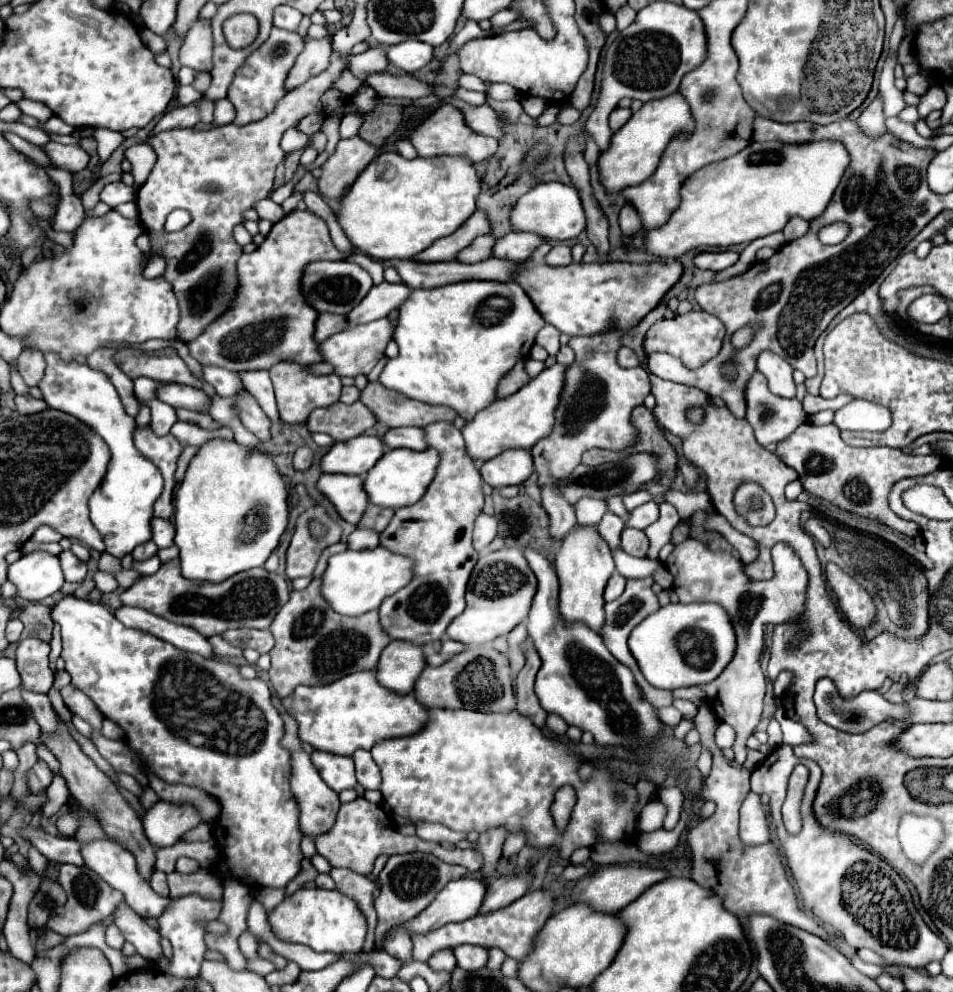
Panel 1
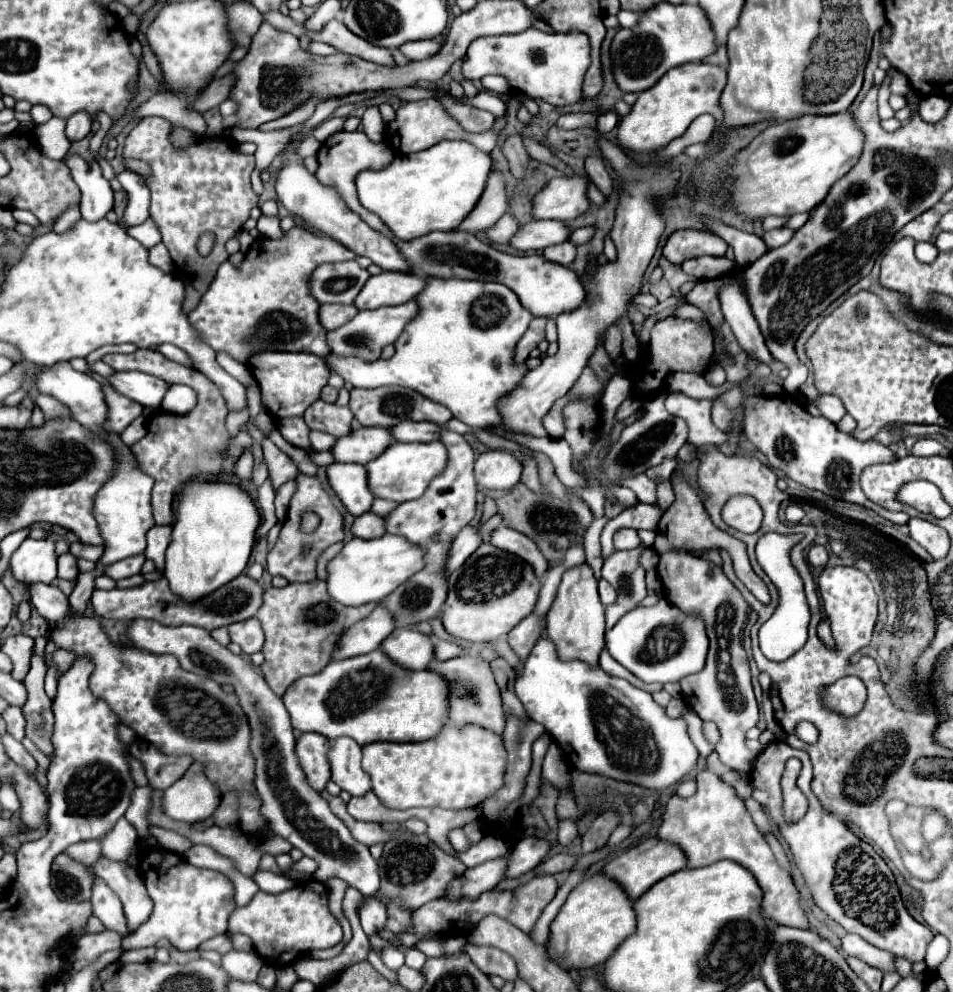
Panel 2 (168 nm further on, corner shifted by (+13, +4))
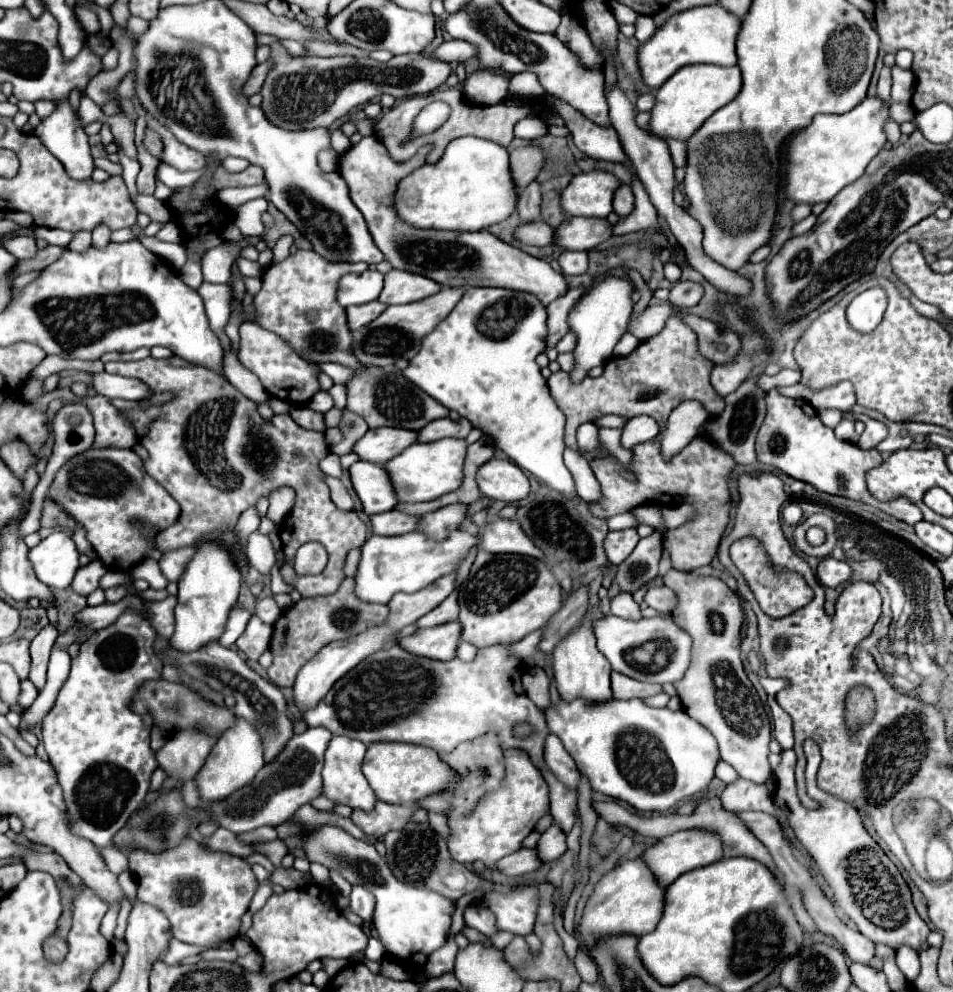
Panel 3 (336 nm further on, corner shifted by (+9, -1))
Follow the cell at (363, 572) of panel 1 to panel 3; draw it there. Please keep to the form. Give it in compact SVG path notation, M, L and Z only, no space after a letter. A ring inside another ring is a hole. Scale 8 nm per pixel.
M461 528L451 530L445 540L427 538L423 532L409 532L393 538L371 536L361 548L363 558L355 576L357 596L365 602L387 604L397 592L417 592L435 582L437 578L443 578L457 570L459 562L473 546L479 546L479 538L471 536L467 530Z

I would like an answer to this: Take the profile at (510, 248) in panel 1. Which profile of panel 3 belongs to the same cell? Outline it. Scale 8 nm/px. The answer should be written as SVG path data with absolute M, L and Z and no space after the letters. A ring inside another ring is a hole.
M573 216L557 228L557 246L567 250L593 250L611 238L611 224L605 218Z

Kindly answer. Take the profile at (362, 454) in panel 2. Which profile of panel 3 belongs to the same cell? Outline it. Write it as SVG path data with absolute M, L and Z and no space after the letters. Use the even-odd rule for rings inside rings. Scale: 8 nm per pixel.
M373 428L373 430L367 430L367 434L355 444L353 452L359 454L361 460L385 464L415 442L417 442L415 430Z

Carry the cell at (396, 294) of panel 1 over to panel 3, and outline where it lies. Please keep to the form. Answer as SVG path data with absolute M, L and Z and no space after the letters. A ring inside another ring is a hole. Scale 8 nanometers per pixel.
M391 270L385 274L385 290L379 300L385 304L409 304L417 302L429 294L437 294L443 286L421 274L411 274L405 270Z

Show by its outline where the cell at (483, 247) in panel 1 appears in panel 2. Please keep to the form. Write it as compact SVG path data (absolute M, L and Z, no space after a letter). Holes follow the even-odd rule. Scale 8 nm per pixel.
M503 215L491 229L485 231L485 235L491 243L507 243L515 231L517 231L517 221L513 221L513 217L509 215Z

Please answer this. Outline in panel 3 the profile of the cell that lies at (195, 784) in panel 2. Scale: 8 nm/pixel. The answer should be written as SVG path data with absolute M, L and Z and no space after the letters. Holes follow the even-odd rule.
M235 716L233 726L229 730L225 730L225 734L217 740L205 766L197 774L201 798L205 802L217 802L221 798L227 798L241 786L247 786L255 778L255 774L261 770L263 764L265 764L263 744L261 744L261 736L259 736L257 728L249 720Z

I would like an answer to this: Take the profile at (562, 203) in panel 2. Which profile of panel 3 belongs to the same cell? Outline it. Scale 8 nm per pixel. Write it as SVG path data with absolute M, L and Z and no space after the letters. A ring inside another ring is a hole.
M603 170L581 172L561 192L561 206L569 216L595 216L607 218L613 210L613 194L621 186L621 180Z

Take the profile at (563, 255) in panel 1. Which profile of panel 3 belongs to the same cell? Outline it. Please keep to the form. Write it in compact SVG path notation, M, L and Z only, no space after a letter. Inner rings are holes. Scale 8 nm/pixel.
M565 250L559 256L559 264L561 264L563 274L583 274L587 272L587 252Z

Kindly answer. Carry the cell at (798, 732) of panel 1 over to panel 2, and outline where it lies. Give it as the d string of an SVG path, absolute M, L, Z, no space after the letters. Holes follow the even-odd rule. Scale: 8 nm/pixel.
M799 722L795 730L797 736L806 743L813 744L818 740L818 730L810 722Z

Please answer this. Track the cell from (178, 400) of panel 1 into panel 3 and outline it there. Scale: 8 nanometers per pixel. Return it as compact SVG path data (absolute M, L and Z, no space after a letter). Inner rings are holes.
M107 372L93 374L91 388L95 394L101 394L109 400L113 398L123 398L123 400L143 400L149 396L149 388L135 378L125 378L125 376L115 376Z

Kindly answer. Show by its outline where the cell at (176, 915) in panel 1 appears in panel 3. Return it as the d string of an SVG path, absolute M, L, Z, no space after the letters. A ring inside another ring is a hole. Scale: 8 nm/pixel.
M185 838L177 848L163 854L133 852L129 854L129 868L137 878L137 898L161 910L173 924L173 936L187 944L209 946L235 938L257 890L257 878L247 860L203 848L193 838Z

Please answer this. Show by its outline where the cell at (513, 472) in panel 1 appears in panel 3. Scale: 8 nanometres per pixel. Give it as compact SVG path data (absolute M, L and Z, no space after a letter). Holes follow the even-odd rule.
M491 458L477 470L477 486L485 498L501 502L517 502L529 494L529 480L523 470L501 458Z

